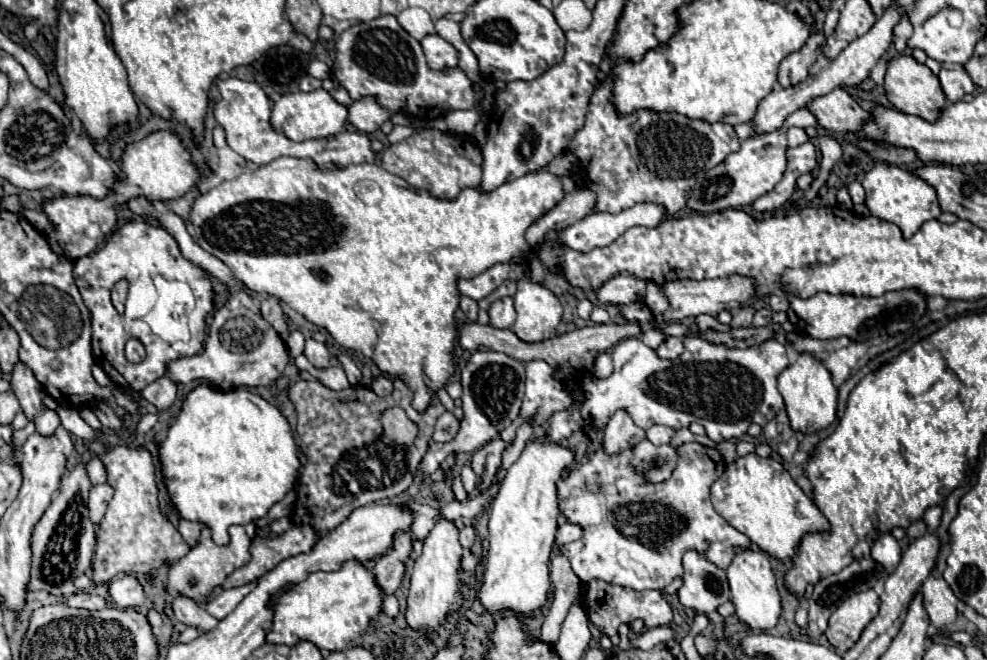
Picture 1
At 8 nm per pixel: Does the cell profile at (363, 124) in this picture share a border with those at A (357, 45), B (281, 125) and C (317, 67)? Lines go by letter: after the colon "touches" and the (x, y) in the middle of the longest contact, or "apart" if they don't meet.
A: touches (376, 100)
B: touches (348, 115)
C: apart

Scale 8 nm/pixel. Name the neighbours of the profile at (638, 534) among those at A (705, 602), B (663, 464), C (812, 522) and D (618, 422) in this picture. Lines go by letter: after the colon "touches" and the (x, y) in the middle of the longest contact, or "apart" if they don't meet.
A: touches (700, 556)
B: touches (657, 482)
C: touches (720, 514)
D: touches (613, 452)

